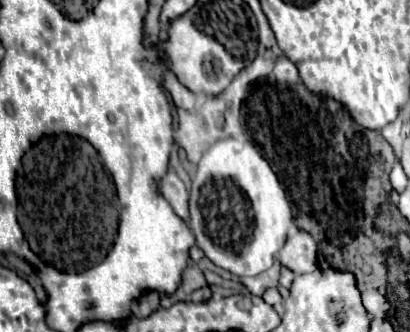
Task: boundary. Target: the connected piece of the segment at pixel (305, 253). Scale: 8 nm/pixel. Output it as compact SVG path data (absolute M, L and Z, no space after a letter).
M288 229L286 245L280 249L280 263L288 267L294 275L304 275L316 271L316 241L306 231Z

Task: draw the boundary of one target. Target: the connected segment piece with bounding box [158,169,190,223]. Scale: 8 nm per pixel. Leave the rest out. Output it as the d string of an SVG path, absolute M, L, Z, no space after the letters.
M170 169L166 173L166 177L162 177L162 181L158 183L158 189L162 193L162 197L170 203L170 207L174 209L174 213L184 219L186 223L190 223L190 213L188 213L188 191L184 187L184 183L180 181L180 177Z

